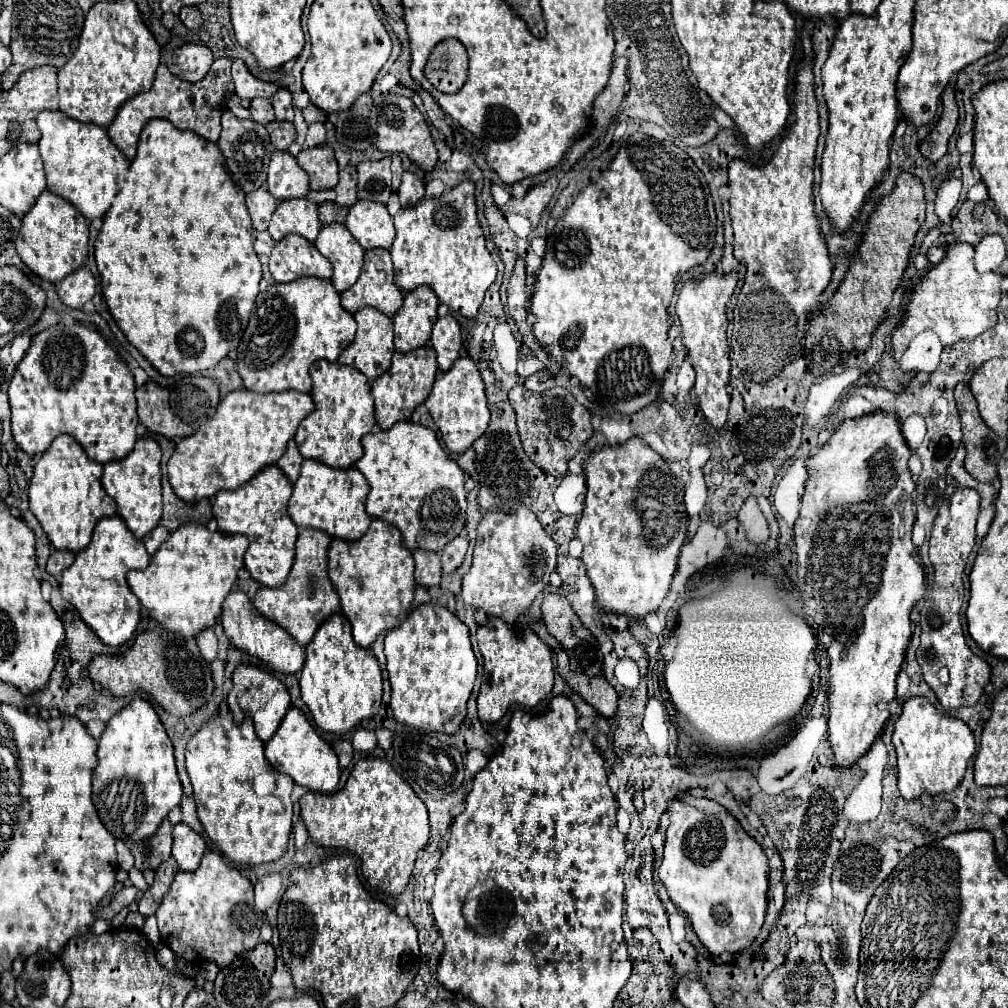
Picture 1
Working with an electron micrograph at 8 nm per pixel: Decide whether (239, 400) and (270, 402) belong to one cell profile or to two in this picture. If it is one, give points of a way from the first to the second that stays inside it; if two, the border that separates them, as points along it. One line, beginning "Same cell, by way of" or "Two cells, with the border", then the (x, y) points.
Same cell, by way of (248, 398)

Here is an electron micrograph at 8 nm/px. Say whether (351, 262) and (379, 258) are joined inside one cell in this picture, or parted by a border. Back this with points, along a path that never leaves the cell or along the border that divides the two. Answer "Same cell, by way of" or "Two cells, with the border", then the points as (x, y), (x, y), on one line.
Two cells, with the border (340, 294), (343, 294), (357, 282), (361, 274), (366, 251)

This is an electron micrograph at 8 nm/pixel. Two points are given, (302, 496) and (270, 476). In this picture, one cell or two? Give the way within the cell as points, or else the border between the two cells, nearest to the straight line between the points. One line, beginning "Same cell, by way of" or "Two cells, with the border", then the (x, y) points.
Two cells, with the border (292, 484), (293, 492), (287, 505), (287, 513), (289, 514), (289, 517), (293, 520), (293, 523), (295, 523), (295, 525), (299, 529)

